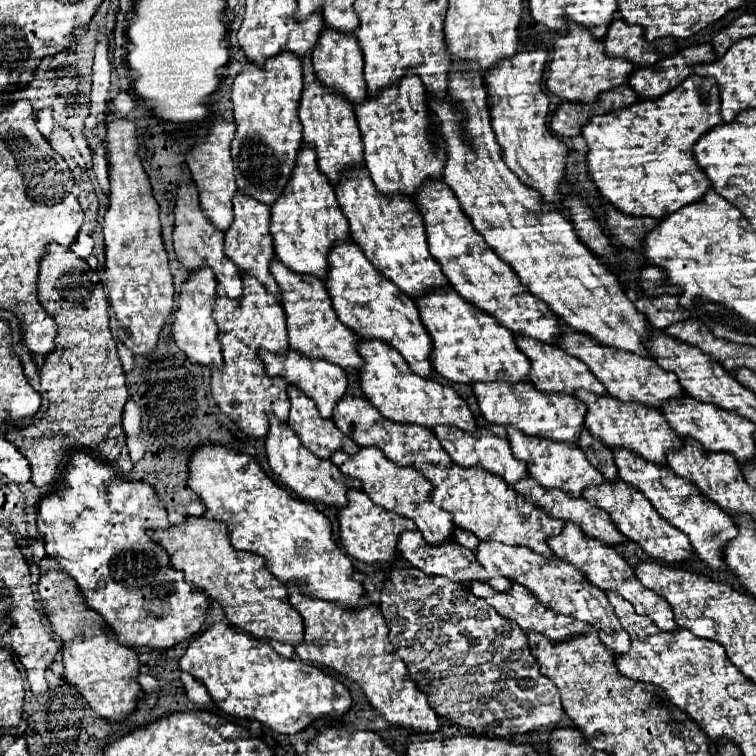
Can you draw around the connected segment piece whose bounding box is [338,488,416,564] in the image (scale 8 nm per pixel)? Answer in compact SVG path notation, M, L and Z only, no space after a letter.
M350 488L348 492L348 506L340 510L340 542L346 548L346 552L362 560L366 564L372 564L374 560L392 560L398 554L398 538L406 530L416 530L416 524L410 518L386 512L384 508L376 506L362 490Z

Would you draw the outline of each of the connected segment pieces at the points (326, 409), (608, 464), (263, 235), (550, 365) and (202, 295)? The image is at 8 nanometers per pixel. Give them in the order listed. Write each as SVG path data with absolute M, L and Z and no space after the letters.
M260 350L258 356L262 358L268 376L280 376L280 378L284 378L288 384L296 386L298 390L302 390L308 398L312 398L316 402L316 408L318 408L318 412L320 412L322 418L332 418L332 410L338 404L338 400L344 398L346 384L348 384L346 372L340 366L330 364L326 360L308 360L302 354L292 352L292 350L286 356L274 356L274 354L268 354L266 350Z
M588 430L582 432L578 446L582 448L582 452L586 454L588 462L600 470L600 474L608 480L614 482L618 480L618 468L614 466L614 454L610 448L602 446L602 442L598 442L596 438L592 438L592 434L588 434Z
M240 192L234 196L234 222L226 230L226 242L224 242L224 254L234 262L234 266L250 276L254 276L258 282L266 286L266 290L280 302L280 288L270 274L270 262L274 260L274 242L270 234L270 208L266 204L256 202L254 198L248 198Z
M516 338L516 344L530 358L530 364L532 364L530 382L536 386L536 390L540 390L544 394L570 394L570 396L578 390L588 390L588 392L598 394L598 396L608 394L606 388L588 370L588 366L582 360L566 354L562 348L546 346L544 342L534 342L532 338Z
M200 268L194 272L182 286L180 292L180 304L174 314L174 324L172 324L172 336L176 346L190 358L194 364L202 364L208 368L222 368L222 350L218 342L218 326L212 318L212 308L216 302L216 278L210 268Z

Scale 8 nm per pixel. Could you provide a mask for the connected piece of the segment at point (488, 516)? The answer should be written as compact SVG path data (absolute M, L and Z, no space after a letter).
M450 464L446 468L432 468L432 466L416 466L420 468L426 478L432 482L432 500L438 506L448 510L454 516L454 524L462 530L472 532L480 540L496 540L514 546L526 546L544 558L552 558L552 550L548 548L546 540L558 536L564 528L564 522L558 518L546 516L540 508L530 502L524 502L516 490L508 488L500 476L488 474L482 468L460 468Z

